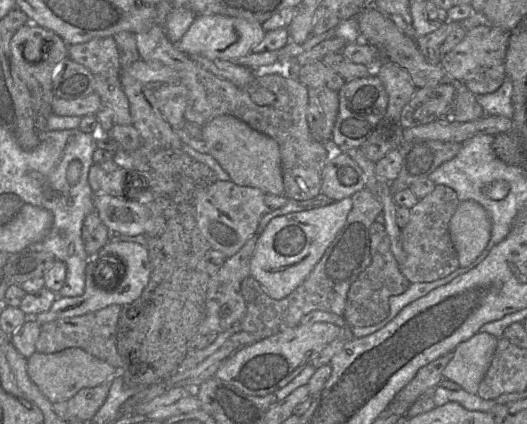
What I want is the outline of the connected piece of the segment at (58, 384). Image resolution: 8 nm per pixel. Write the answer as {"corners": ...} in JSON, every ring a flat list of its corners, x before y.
{"corners":[[70,348,53,354,36,351,27,359,27,370,31,380,52,404,72,398,81,389,111,381,119,373,112,365,79,348]]}

